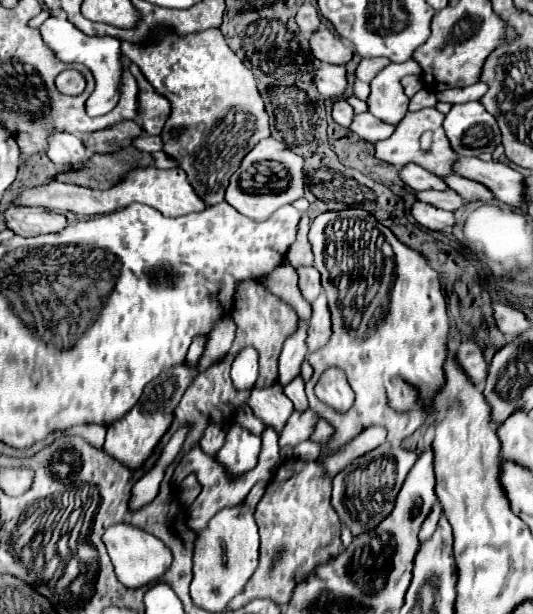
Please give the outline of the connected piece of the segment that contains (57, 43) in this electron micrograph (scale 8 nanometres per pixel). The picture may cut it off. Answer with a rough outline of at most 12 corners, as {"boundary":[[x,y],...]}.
{"boundary":[[50,16],[42,40],[70,64],[88,66],[90,116],[110,112],[122,74],[120,40],[86,36]]}

